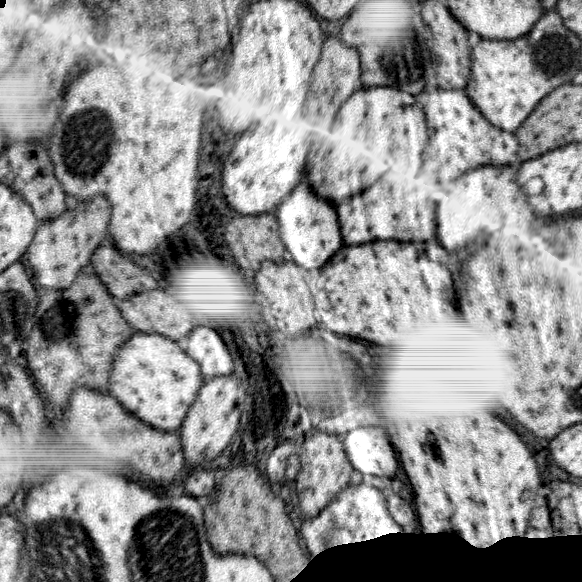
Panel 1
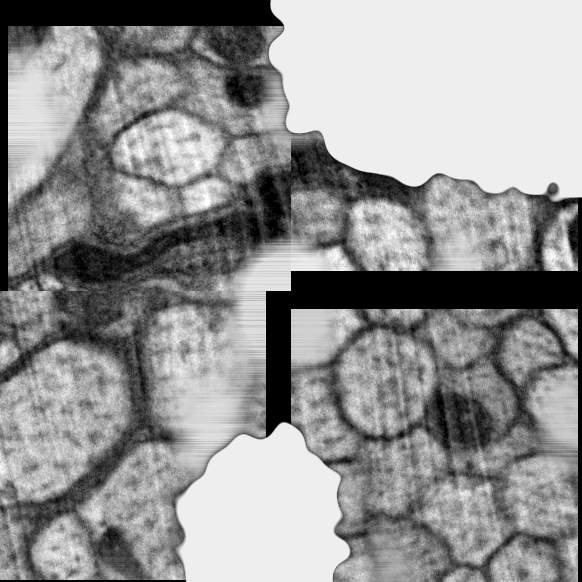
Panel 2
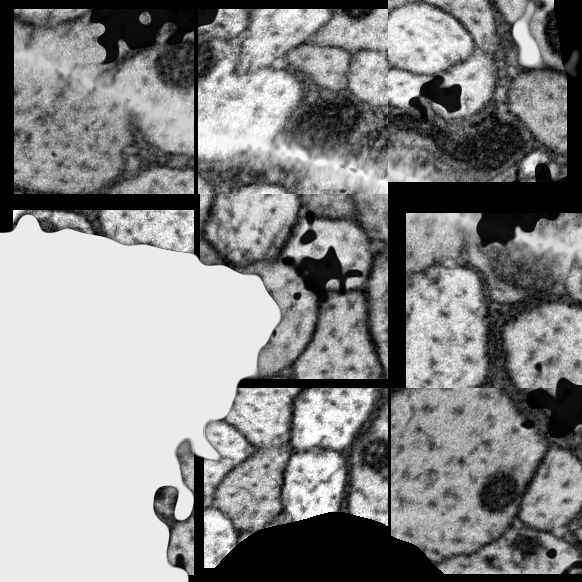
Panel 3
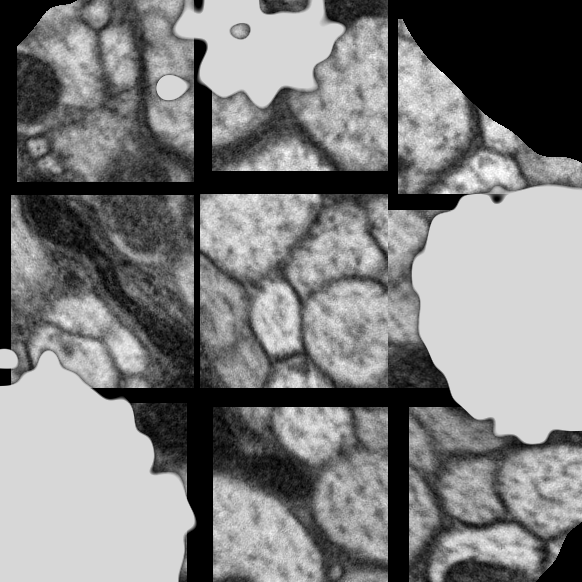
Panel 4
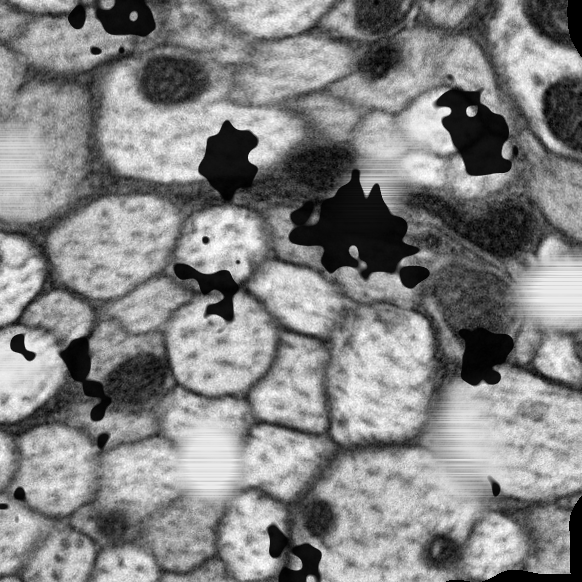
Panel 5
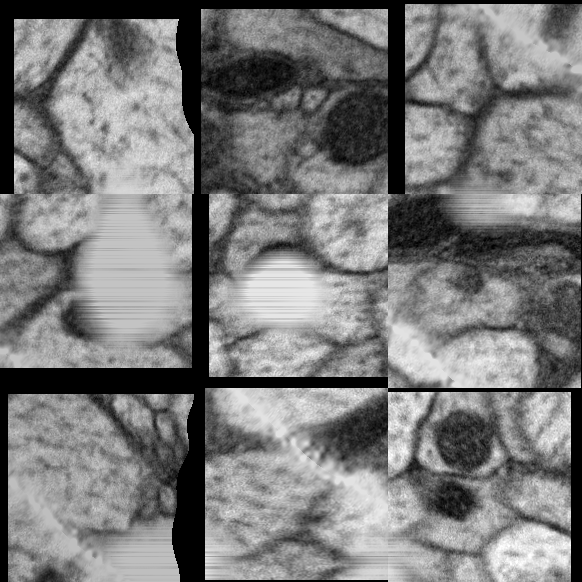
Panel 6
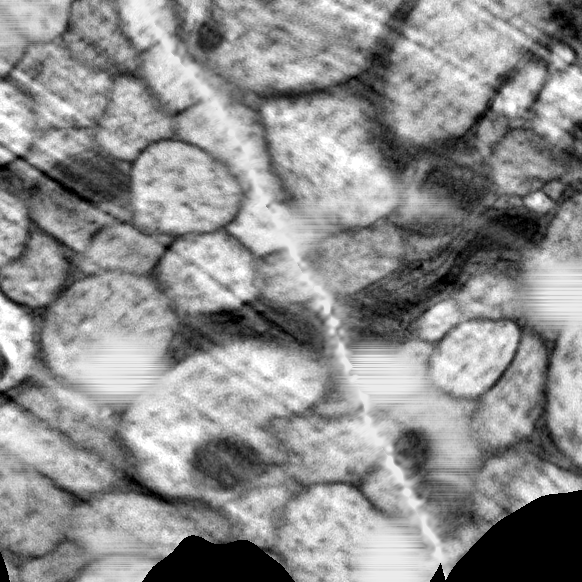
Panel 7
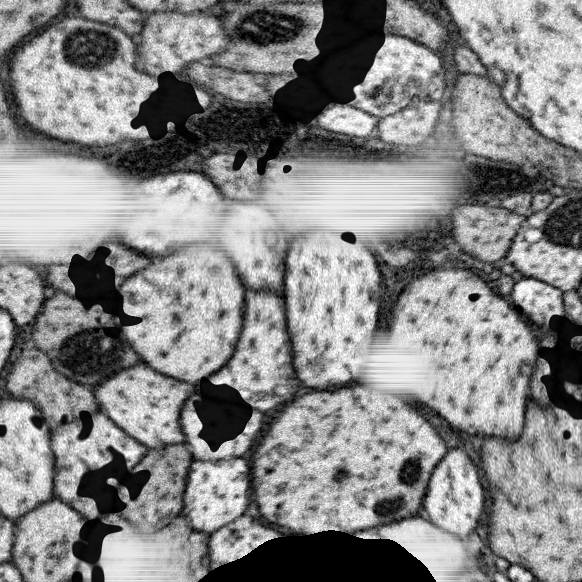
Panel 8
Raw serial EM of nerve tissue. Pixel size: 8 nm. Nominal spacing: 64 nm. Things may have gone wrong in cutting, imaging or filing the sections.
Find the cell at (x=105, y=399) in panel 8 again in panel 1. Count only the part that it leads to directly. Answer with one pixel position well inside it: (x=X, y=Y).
(x=461, y=138)

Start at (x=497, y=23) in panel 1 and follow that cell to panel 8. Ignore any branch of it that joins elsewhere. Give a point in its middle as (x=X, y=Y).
(x=15, y=463)

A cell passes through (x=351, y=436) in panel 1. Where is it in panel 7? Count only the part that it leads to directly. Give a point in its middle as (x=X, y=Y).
(x=516, y=94)

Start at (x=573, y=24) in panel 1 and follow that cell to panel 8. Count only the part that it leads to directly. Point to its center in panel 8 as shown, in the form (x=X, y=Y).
(x=48, y=545)

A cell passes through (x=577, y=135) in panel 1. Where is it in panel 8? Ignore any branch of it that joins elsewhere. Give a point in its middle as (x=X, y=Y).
(x=150, y=494)

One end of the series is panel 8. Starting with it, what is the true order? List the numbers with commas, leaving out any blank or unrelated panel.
8, 6, 4, 2, 7, 3, 5, 1

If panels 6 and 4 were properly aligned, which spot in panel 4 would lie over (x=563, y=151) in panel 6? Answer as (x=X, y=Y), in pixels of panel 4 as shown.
(x=349, y=95)

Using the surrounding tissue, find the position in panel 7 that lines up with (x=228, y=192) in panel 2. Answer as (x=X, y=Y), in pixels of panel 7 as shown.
(x=413, y=332)

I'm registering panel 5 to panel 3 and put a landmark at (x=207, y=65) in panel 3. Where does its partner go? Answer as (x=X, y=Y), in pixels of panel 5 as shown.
(x=191, y=86)

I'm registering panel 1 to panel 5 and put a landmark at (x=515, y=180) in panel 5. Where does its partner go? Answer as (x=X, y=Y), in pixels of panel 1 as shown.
(x=226, y=444)

